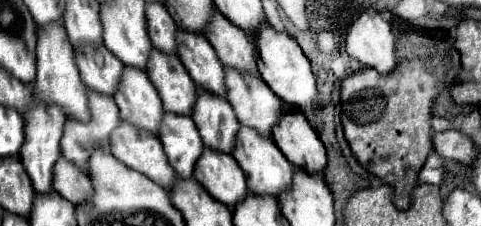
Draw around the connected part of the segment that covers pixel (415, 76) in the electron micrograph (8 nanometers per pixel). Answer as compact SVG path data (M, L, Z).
M410 31L400 37L400 69L390 73L388 77L380 77L374 69L364 69L342 81L342 125L344 135L352 147L352 153L358 161L374 175L378 175L384 183L394 187L394 205L398 209L406 209L408 195L418 185L418 173L424 167L428 155L434 151L432 135L434 129L430 125L432 103L444 89L452 89L460 77L460 53L450 41L440 41L438 37L430 37L428 33Z

